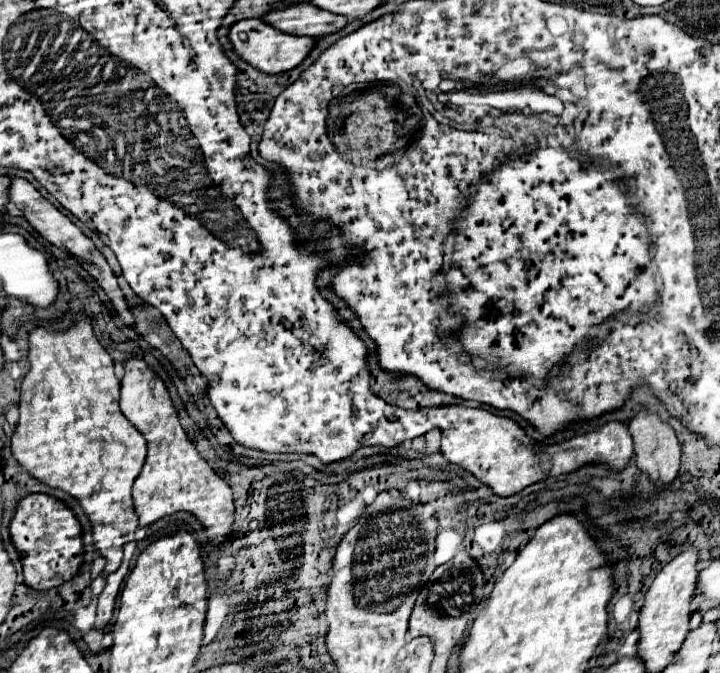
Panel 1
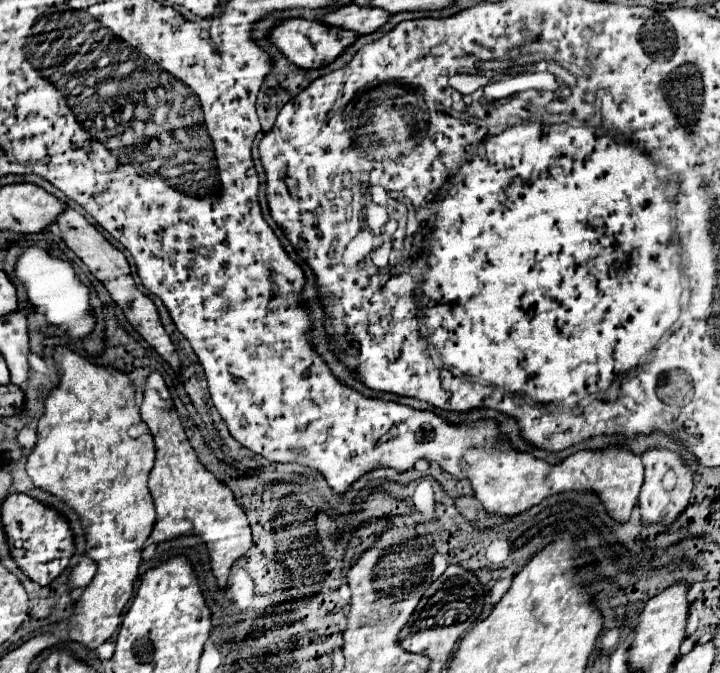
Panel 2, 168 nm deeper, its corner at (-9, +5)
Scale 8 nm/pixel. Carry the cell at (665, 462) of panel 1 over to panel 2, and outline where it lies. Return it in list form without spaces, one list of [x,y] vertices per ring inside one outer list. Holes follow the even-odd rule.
[[[658,446],[642,452],[642,464],[646,468],[644,484],[642,484],[642,492],[640,492],[642,522],[646,522],[646,524],[660,522],[660,524],[668,526],[688,506],[690,492],[692,492],[692,472],[680,454],[676,454],[668,448],[658,448]]]

